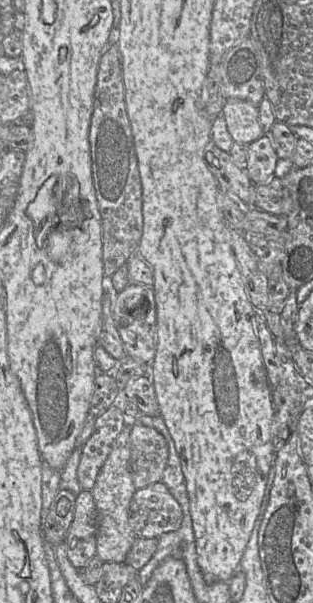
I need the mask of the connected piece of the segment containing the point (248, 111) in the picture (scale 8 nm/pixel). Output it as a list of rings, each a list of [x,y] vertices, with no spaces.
[[[226,99],[222,115],[226,120],[227,130],[236,143],[250,144],[264,134],[258,106],[247,101]]]

